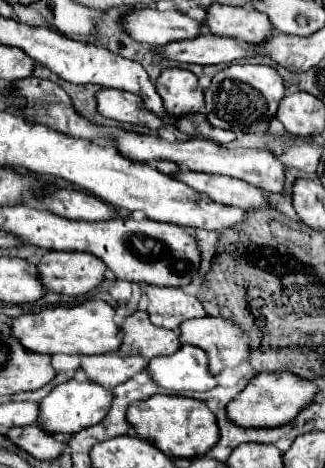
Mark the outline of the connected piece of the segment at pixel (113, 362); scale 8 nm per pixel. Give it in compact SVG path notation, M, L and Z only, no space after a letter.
M104 353L94 357L82 357L80 369L84 371L88 381L98 383L106 389L114 389L118 383L124 383L138 371L144 371L146 363L148 359L142 359L140 355L118 357L116 353Z

